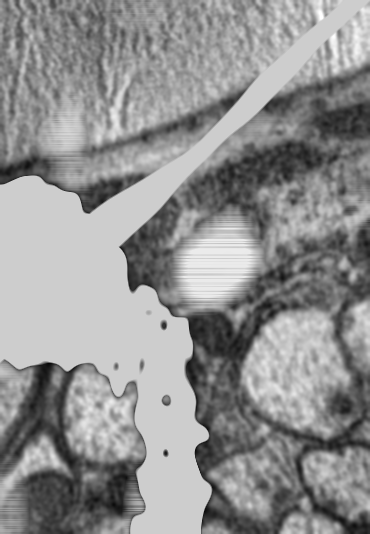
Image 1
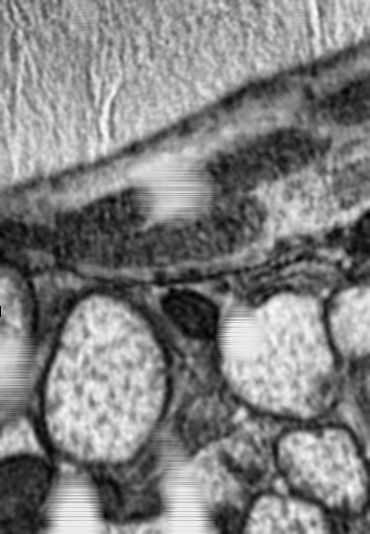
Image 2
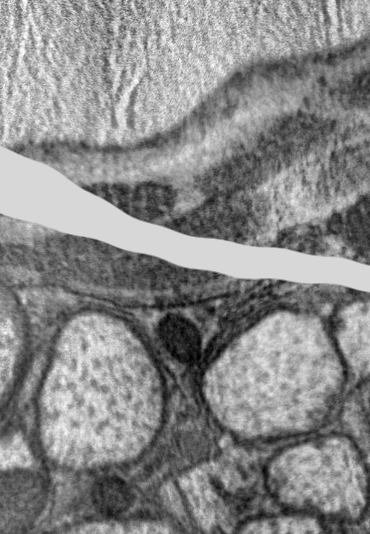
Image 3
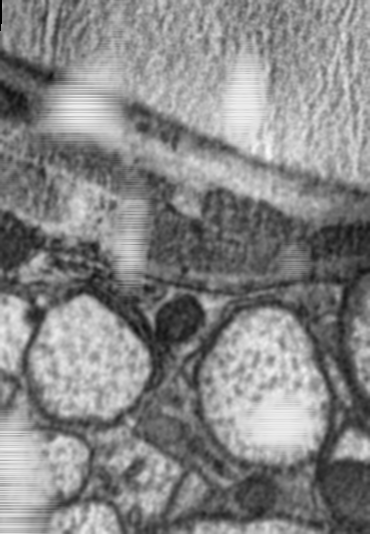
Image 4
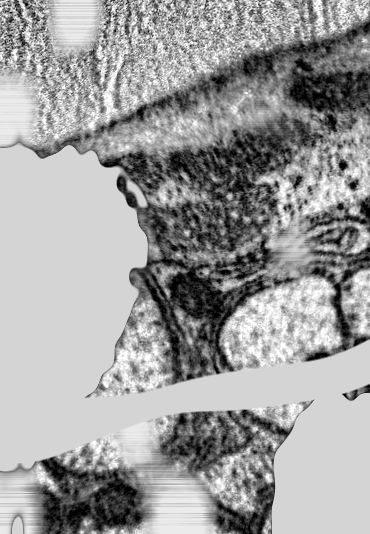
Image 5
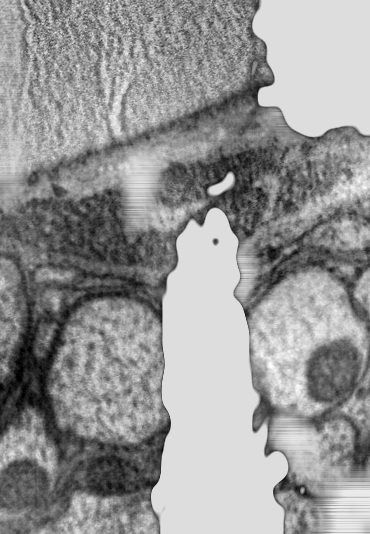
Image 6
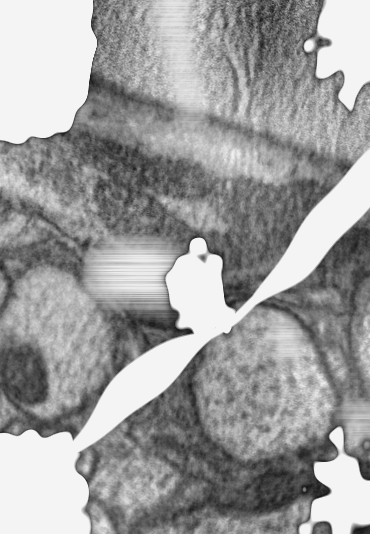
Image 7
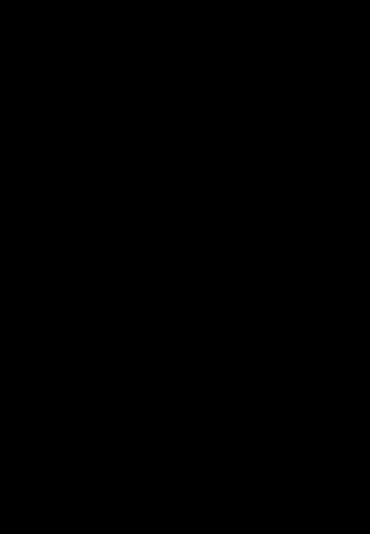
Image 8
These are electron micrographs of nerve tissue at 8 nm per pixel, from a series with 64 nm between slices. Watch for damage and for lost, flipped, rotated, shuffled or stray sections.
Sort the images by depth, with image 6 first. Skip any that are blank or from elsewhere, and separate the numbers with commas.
6, 7, 5, 1, 2, 3, 4

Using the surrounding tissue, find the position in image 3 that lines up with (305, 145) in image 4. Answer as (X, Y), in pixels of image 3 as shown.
(60, 116)

